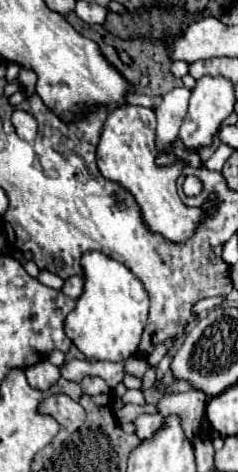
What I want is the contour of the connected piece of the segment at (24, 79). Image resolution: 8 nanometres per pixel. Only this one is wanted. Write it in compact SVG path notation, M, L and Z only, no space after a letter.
M22 67L22 69L20 69L20 75L18 75L18 79L20 79L22 87L26 87L26 95L32 95L38 75L36 75L32 69L26 69L26 67Z

